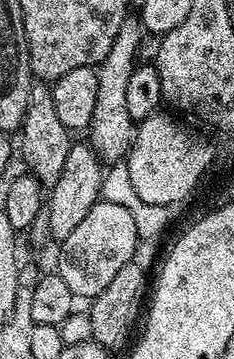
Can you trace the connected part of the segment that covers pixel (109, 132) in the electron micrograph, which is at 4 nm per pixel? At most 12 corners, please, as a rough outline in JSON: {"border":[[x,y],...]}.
{"border":[[127,19],[99,68],[88,139],[121,162],[134,143],[128,81],[144,31]]}

